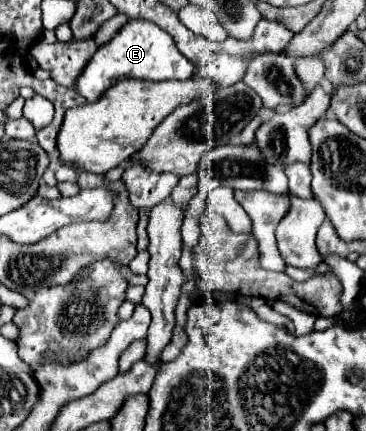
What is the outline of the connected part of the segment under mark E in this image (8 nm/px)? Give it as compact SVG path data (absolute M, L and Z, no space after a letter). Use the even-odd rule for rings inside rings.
M130 19L114 35L114 39L98 47L98 51L90 57L82 73L76 77L74 89L86 101L96 101L108 87L112 87L120 79L134 77L134 79L166 81L166 79L190 79L192 75L194 75L194 65L178 51L170 33L166 33L152 21Z

